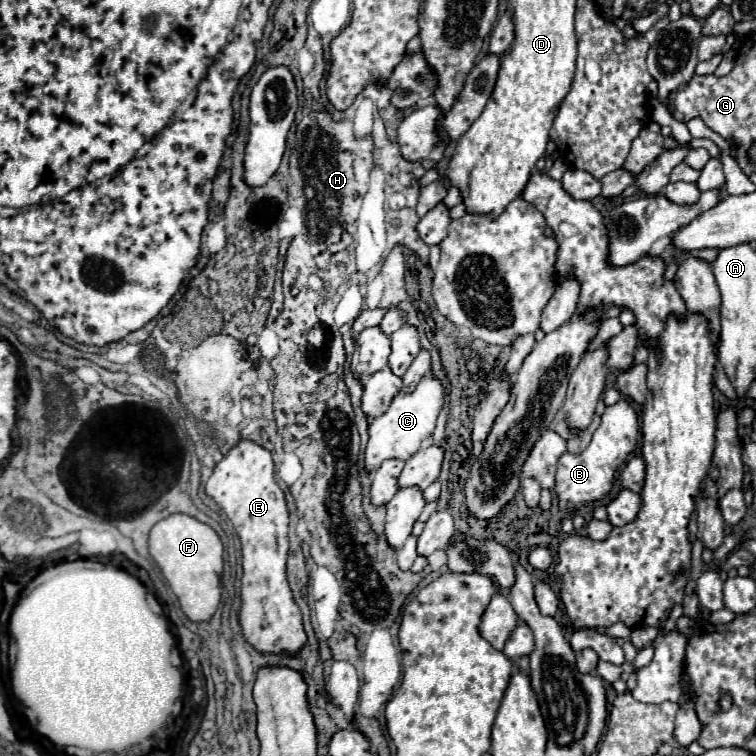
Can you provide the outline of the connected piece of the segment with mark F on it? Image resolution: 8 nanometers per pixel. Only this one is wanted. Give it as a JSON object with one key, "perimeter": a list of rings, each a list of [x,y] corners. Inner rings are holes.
{"perimeter":[[[173,514],[157,522],[149,534],[149,554],[161,568],[191,622],[207,622],[221,602],[219,576],[223,572],[223,544],[215,530],[191,516]]]}

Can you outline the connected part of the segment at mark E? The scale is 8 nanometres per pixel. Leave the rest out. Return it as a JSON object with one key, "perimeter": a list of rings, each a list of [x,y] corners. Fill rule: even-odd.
{"perimeter":[[[239,440],[227,456],[215,464],[213,474],[205,484],[205,494],[221,506],[241,540],[243,578],[239,622],[245,640],[259,652],[295,654],[305,644],[307,636],[285,574],[289,514],[283,490],[273,476],[271,452],[251,440]]]}

